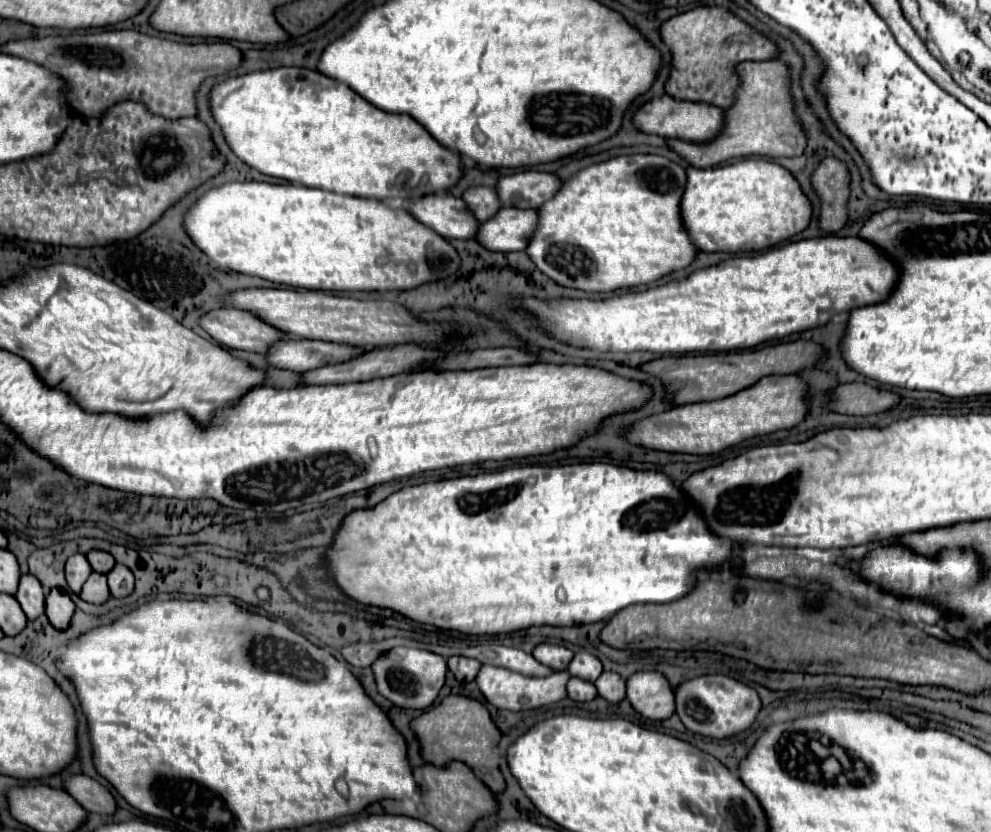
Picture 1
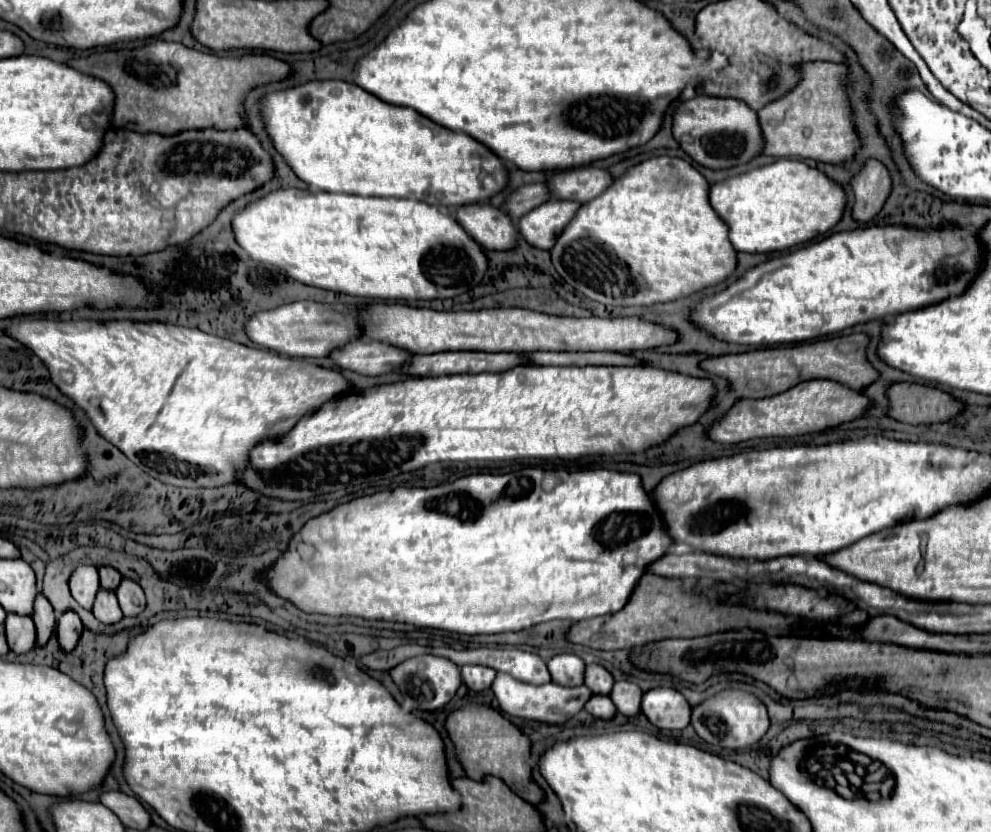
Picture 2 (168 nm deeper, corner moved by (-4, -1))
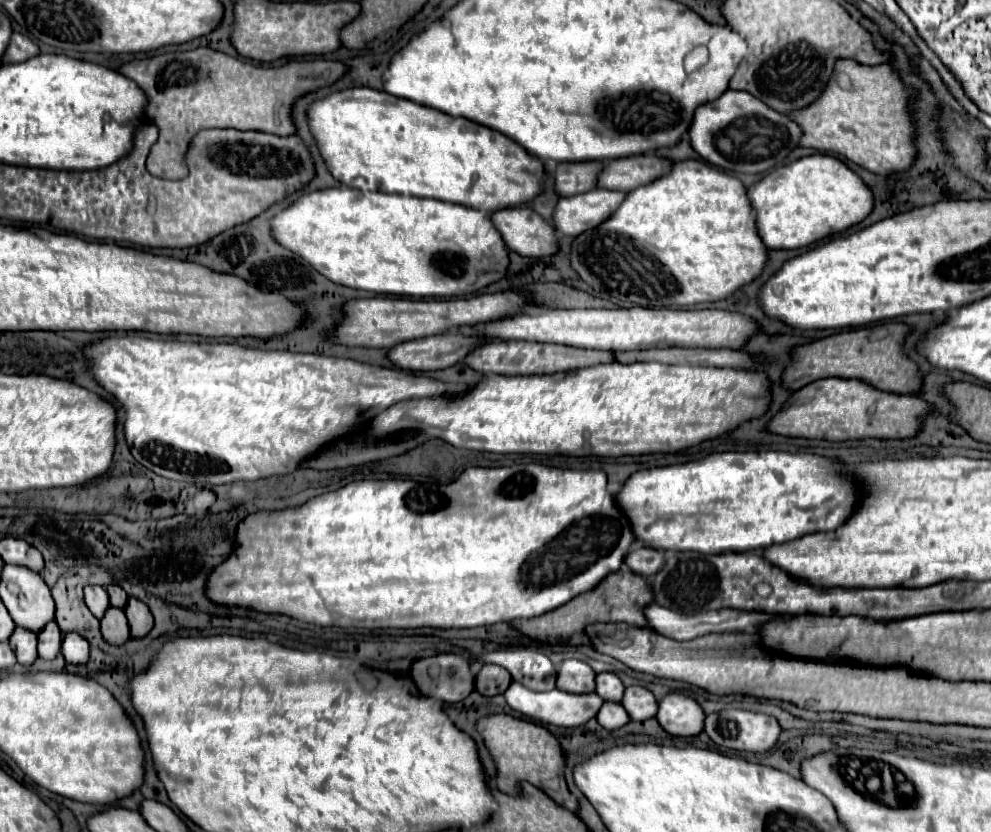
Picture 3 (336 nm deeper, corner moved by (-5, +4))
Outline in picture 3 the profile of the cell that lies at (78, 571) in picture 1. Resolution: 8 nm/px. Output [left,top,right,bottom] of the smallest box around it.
[83,585,109,617]

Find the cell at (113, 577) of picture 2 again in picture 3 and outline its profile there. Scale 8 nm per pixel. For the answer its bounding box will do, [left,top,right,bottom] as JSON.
[107,585,127,607]

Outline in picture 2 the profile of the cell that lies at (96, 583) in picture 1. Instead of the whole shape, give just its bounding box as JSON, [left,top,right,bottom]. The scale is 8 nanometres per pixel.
[92,588,122,624]

